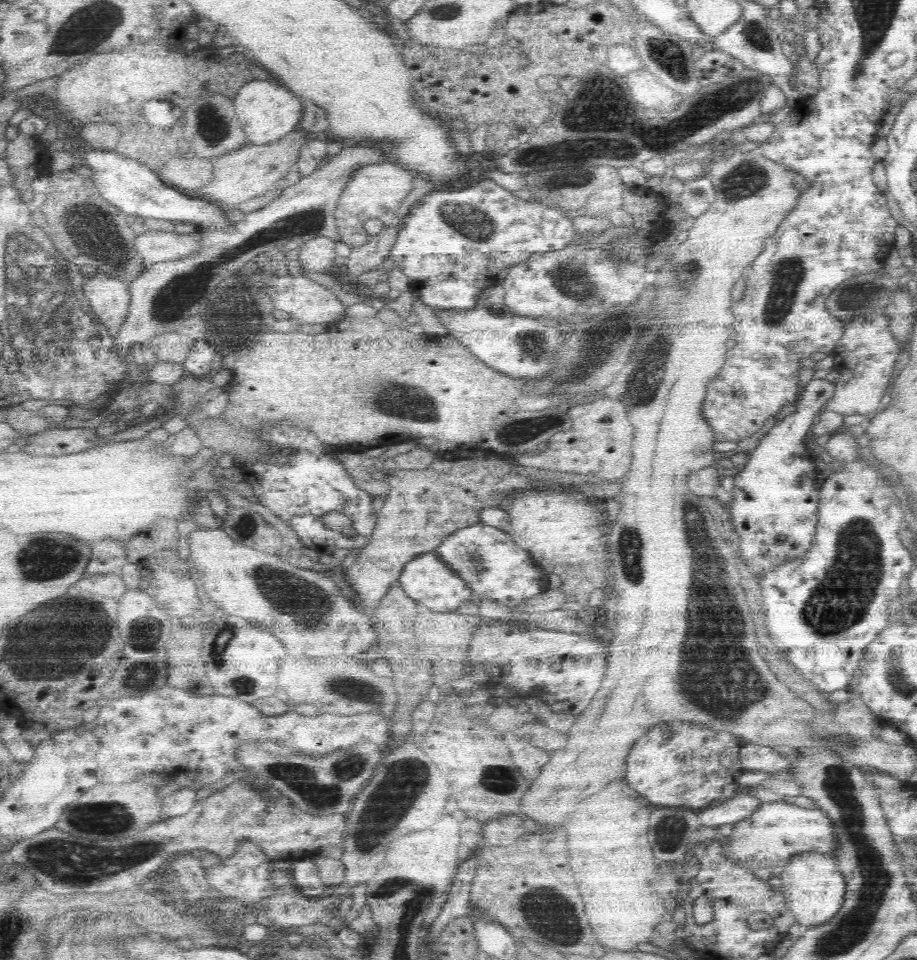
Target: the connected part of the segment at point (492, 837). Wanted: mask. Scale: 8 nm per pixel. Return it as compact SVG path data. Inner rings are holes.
M500 816L500 820L494 819L492 822L486 822L482 828L484 832L482 838L494 846L505 847L508 844L516 842L524 834L522 830L523 816Z

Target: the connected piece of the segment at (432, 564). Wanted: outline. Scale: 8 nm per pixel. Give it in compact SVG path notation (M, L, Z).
M436 552L418 555L407 562L398 580L406 594L419 602L421 608L438 612L458 610L458 606L462 606L472 593L466 581L454 569L450 569L450 565L442 561Z

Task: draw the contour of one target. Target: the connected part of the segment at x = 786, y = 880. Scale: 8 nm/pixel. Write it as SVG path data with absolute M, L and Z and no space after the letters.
M806 851L792 855L782 866L779 880L782 880L782 894L786 896L786 906L792 912L801 928L826 923L843 904L845 880L837 869L831 853Z

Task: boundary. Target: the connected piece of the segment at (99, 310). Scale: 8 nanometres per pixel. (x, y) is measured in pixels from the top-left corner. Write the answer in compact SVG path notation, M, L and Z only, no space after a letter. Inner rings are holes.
M96 273L87 278L83 292L86 293L86 300L90 301L90 308L102 320L102 324L116 326L115 330L128 316L131 296L130 283L112 276L114 274Z

